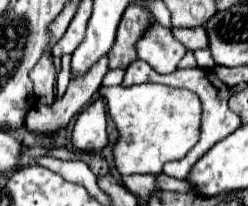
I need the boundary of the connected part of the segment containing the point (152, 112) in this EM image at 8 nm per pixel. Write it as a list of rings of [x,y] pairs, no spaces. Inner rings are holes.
[[[135,84],[101,88],[107,110],[117,124],[119,142],[115,144],[115,164],[119,174],[161,174],[169,160],[181,160],[199,140],[201,102],[185,88],[165,84]]]

